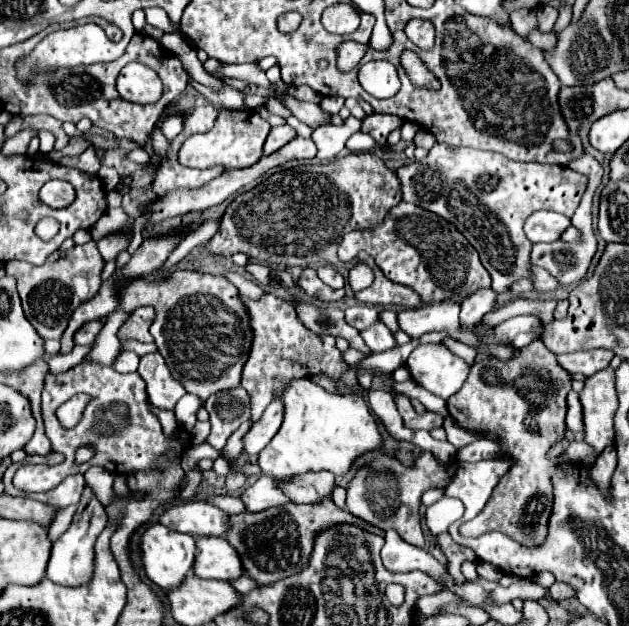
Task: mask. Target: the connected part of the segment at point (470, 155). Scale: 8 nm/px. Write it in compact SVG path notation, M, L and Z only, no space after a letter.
M435 143L425 159L411 161L399 167L395 173L397 173L397 179L401 181L403 201L421 205L423 209L429 209L431 213L437 213L439 217L447 219L477 249L481 263L489 271L493 279L493 289L497 293L503 293L505 289L509 289L509 285L515 283L517 279L529 277L527 265L529 265L531 241L523 233L523 223L529 217L529 213L539 211L539 209L549 209L557 213L575 213L587 185L585 181L587 177L571 171L569 167L517 163L517 161L507 159L501 153L479 151L479 149L469 149L469 147L453 149L451 145L445 145L445 143Z

